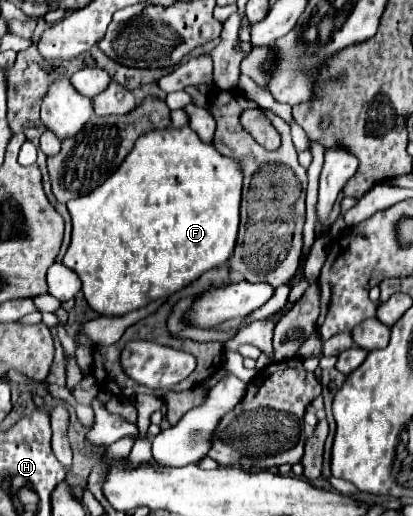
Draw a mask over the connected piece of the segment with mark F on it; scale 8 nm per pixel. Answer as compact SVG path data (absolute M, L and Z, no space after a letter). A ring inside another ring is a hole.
M185 125L181 129L175 129L175 127L155 129L153 133L147 133L145 137L137 139L133 153L129 153L129 157L125 157L125 161L121 163L121 169L117 169L117 173L113 173L113 177L109 177L109 181L99 185L93 193L89 193L85 197L77 197L67 203L67 209L73 219L73 237L71 237L71 245L67 249L67 253L65 253L63 265L73 269L79 275L79 279L83 281L83 293L93 311L97 311L101 315L125 315L129 311L141 309L159 297L165 297L165 295L171 295L171 293L183 289L185 285L189 285L191 281L201 277L205 271L227 263L227 259L233 253L235 239L237 239L241 187L243 187L241 163L237 159L229 159L229 157L221 155L213 143L203 143L189 125Z

